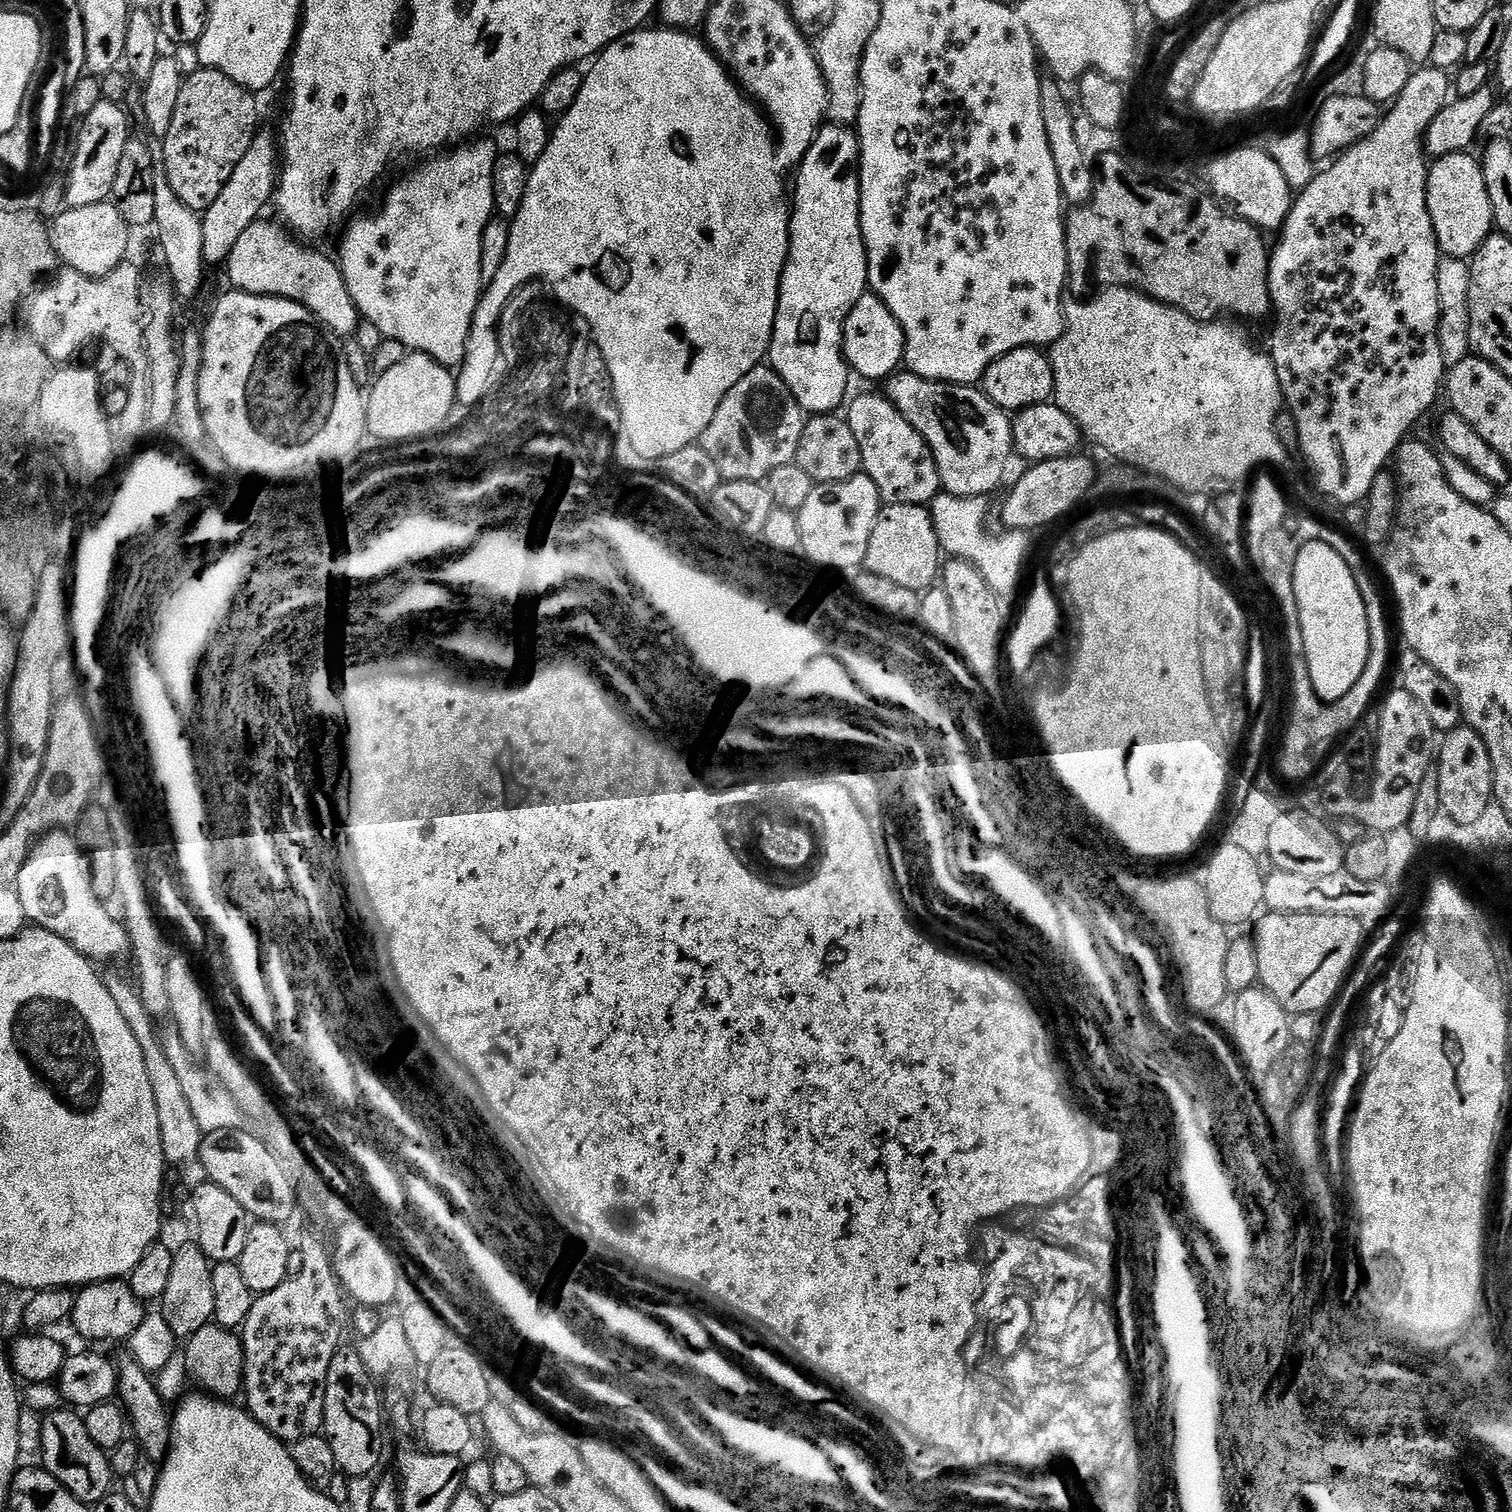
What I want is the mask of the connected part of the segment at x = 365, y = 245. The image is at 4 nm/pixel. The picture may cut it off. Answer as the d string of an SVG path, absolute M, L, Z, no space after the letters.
M473 139L471 142L461 143L451 150L441 151L433 155L425 164L420 164L409 176L404 176L388 192L388 197L384 200L380 212L373 216L360 216L347 221L343 229L344 237L340 240L340 256L338 255L338 265L341 274L344 276L346 288L350 292L350 298L356 303L359 315L363 319L374 322L378 330L382 330L385 340L397 340L402 342L402 346L412 352L421 352L423 356L428 356L431 360L436 360L449 370L459 369L464 363L464 355L468 349L468 339L470 330L474 322L476 307L482 295L482 234L486 226L492 221L496 212L494 202L494 162L498 155L496 144L492 140Z

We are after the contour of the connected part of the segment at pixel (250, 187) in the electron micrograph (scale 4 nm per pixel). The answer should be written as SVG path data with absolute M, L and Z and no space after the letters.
M264 130L257 131L250 142L250 150L242 157L242 162L234 166L230 182L222 186L222 194L202 214L202 254L209 265L224 262L246 228L265 215L264 207L271 205L278 179L278 140Z

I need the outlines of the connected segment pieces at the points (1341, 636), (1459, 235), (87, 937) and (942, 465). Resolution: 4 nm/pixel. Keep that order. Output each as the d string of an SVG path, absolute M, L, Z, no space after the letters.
M1325 539L1310 542L1298 550L1298 558L1294 562L1294 598L1298 606L1300 637L1304 640L1304 660L1308 664L1310 682L1318 698L1326 703L1337 702L1353 689L1366 670L1370 658L1370 626L1368 605L1358 590L1358 582L1354 582L1350 566L1342 562L1342 554L1328 546Z
M1467 151L1452 152L1431 161L1428 170L1426 202L1434 226L1436 241L1444 256L1468 260L1475 256L1482 242L1493 235L1490 194L1486 194L1486 178L1481 161Z
M57 830L41 836L26 858L22 874L18 874L14 891L22 898L22 910L26 910L28 920L35 927L45 928L48 932L58 934L58 938L69 940L93 962L119 961L119 956L127 957L130 952L128 931L100 901L96 884L92 881L92 864L75 838L68 830Z
M907 370L897 371L888 377L886 381L886 398L894 405L902 414L902 418L906 418L906 422L910 422L910 426L914 426L914 430L918 430L918 434L922 434L922 438L926 438L926 442L930 446L930 450L934 454L934 462L938 466L938 474L940 475L940 487L949 496L983 496L987 497L988 492L992 492L1004 480L1004 467L1008 464L1008 459L1013 459L1014 449L1012 447L1012 421L1009 413L1000 408L984 395L979 387L969 386L967 384L945 384L942 380L927 380L918 374Z

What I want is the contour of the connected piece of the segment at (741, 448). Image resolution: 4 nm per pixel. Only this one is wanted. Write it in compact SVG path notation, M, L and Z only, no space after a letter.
M761 366L750 370L750 374L722 398L722 406L718 406L714 418L710 418L710 426L706 426L698 443L714 458L724 480L764 482L778 466L795 461L805 419L804 409L798 406L786 382L782 382L771 366Z

